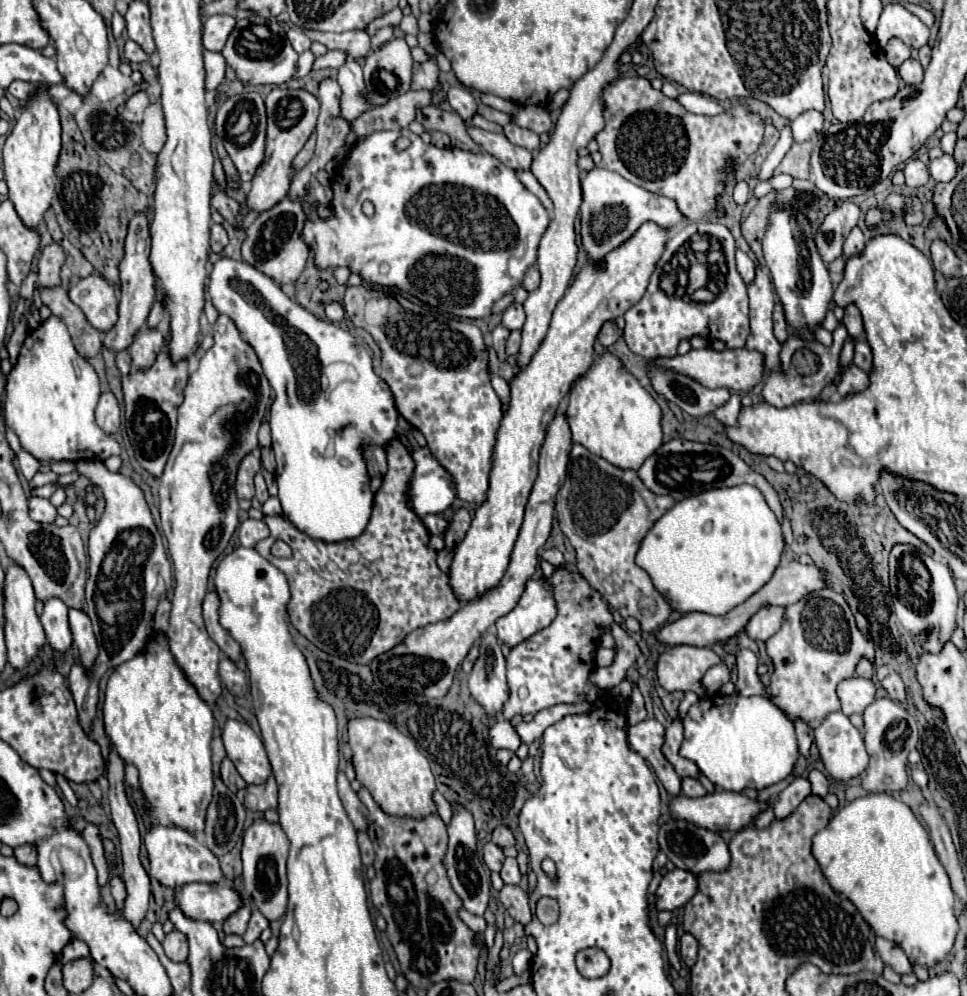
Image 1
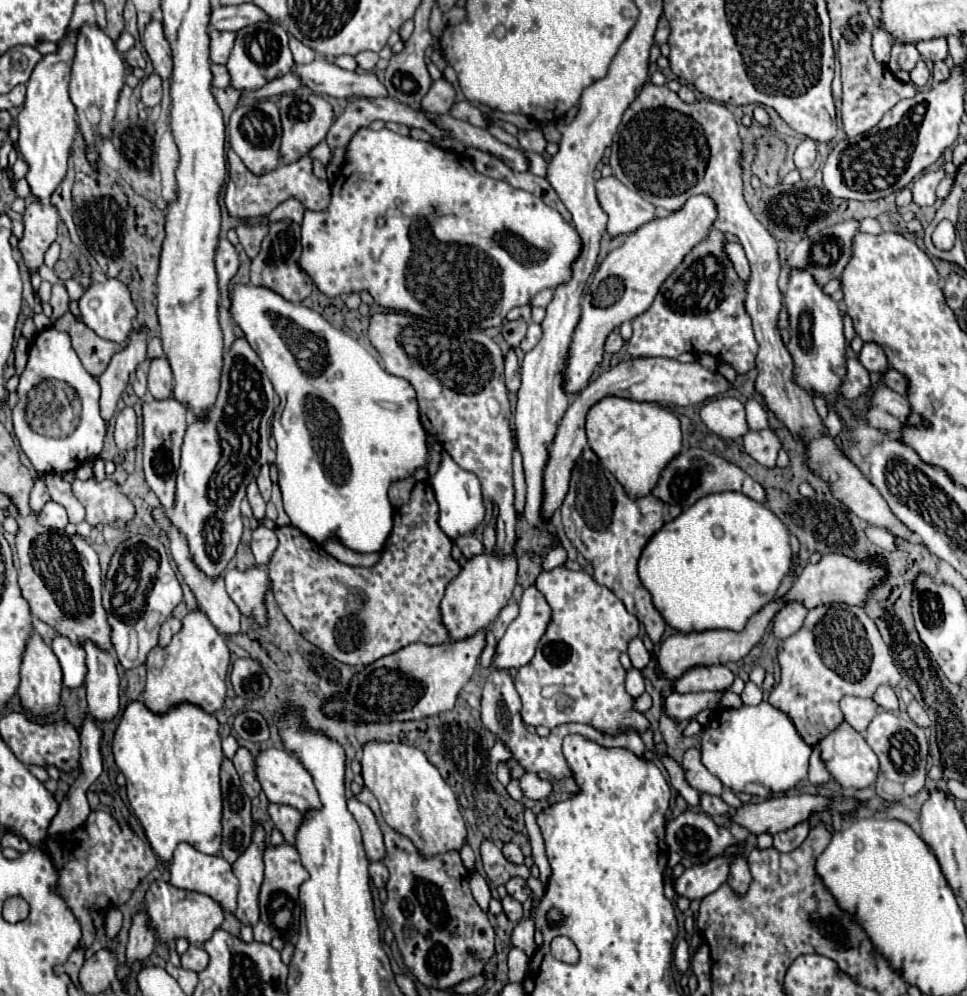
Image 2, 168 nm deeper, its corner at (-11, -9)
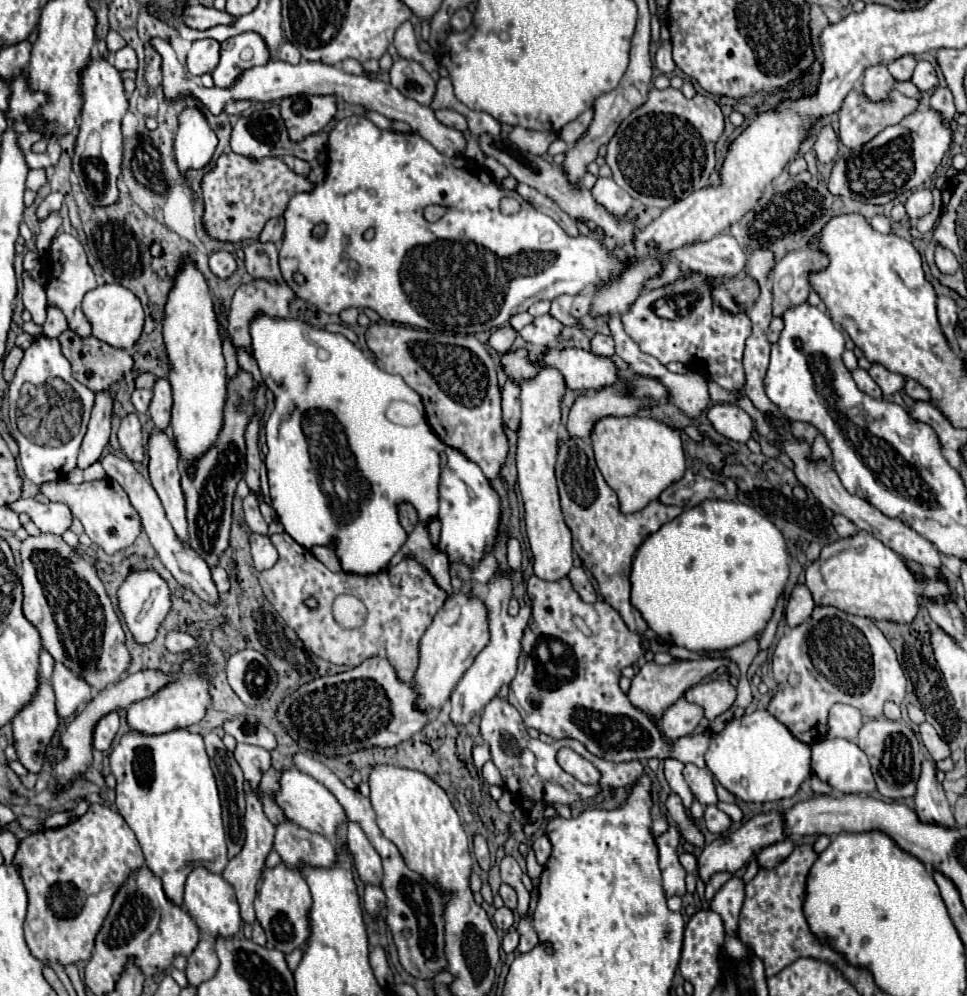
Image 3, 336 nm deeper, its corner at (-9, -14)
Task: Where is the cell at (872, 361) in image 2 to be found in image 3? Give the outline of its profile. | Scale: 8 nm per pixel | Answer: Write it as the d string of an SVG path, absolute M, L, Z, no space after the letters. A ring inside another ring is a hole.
M871 364L871 368L867 370L869 376L879 384L879 388L883 390L885 396L889 394L895 394L897 390L903 388L903 382L905 378L901 374L895 374L895 372L889 372L883 364Z

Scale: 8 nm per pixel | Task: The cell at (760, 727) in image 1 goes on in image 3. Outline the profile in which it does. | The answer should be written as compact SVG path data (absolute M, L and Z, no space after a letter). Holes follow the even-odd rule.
M767 710L733 718L719 734L711 736L705 754L707 768L723 788L743 802L773 802L791 798L811 774L811 748L797 740L785 724Z

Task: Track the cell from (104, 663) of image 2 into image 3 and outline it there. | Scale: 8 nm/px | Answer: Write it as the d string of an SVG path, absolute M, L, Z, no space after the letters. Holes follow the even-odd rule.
M109 712L105 714L97 724L95 724L95 730L93 730L93 746L97 750L107 750L115 738L119 730L119 714L117 712Z

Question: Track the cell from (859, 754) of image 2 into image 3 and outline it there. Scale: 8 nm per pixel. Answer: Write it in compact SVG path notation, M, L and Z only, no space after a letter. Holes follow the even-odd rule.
M827 738L811 746L813 758L811 758L811 768L813 772L825 780L829 786L833 786L841 794L869 794L875 790L875 780L873 772L869 766L867 754L851 740L845 738Z

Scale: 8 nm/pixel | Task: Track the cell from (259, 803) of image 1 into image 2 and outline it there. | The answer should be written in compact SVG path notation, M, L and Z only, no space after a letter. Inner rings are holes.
M275 803L269 805L269 813L271 813L275 827L285 837L285 843L295 845L295 833L299 829L299 825L303 823L305 815L301 815L297 809L293 809L289 805L275 805Z

